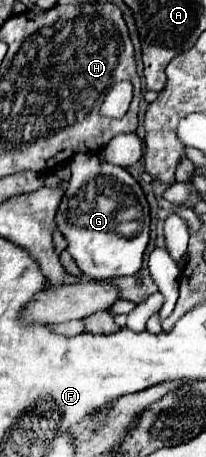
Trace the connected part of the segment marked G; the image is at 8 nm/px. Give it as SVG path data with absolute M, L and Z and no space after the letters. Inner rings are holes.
M74 153L70 161L72 179L66 183L66 193L56 213L56 223L68 241L68 251L76 259L80 271L90 279L114 279L136 275L142 269L144 251L150 241L150 207L138 181L122 167L98 163L94 153Z

